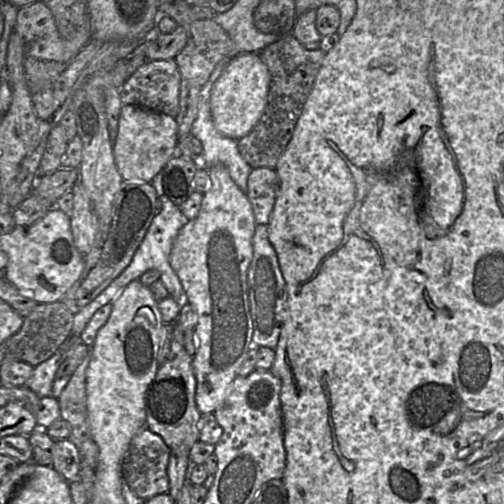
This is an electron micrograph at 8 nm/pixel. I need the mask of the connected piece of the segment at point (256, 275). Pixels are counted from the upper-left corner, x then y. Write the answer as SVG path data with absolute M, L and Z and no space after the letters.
M256 224L252 239L253 256L247 272L248 296L253 323L252 345L275 349L286 320L288 291L277 253L268 239L268 226Z

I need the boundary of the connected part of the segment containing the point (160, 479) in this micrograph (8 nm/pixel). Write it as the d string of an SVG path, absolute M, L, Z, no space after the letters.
M144 427L131 440L122 462L123 479L141 499L168 493L170 448L163 439Z

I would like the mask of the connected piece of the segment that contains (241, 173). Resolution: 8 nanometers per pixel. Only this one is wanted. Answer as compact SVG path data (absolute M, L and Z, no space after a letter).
M224 58L216 66L214 71L210 75L208 81L200 90L197 116L192 123L190 134L192 134L195 138L197 138L202 144L202 154L199 159L196 159L200 161L201 166L204 166L208 169L214 165L218 165L218 164L224 165L227 168L235 184L240 188L240 190L243 193L247 195L248 192L247 181L252 168L242 158L238 149L238 141L226 137L217 131L217 129L214 126L212 114L210 110L210 95L211 95L212 87L229 61L230 61L229 58Z

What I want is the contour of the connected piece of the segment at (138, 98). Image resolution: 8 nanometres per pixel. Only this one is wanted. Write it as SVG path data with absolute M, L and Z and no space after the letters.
M174 59L147 61L120 88L123 105L137 105L175 119L179 112L180 73Z

